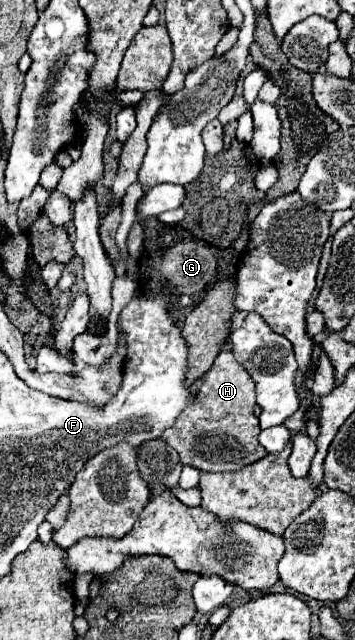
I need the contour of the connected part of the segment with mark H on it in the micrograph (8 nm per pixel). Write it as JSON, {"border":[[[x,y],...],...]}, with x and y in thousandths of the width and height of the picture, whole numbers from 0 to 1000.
{"border":[[[623,548],[600,573],[549,602],[555,623],[532,633],[476,667],[454,686],[470,689],[510,714],[515,727],[566,736],[673,736],[741,711],[746,698],[730,692],[730,655],[718,652],[718,598],[707,586],[662,564],[651,548]]]}

